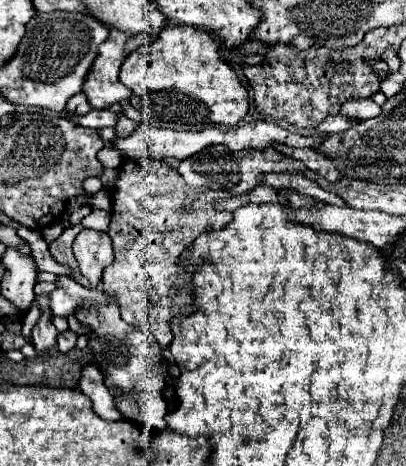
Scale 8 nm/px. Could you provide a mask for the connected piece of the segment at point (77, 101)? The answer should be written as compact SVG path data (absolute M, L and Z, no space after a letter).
M80 92L80 94L76 94L76 96L72 96L70 100L68 100L68 104L66 104L66 112L70 112L70 114L76 114L76 116L84 116L84 114L88 114L92 108L90 108L90 104L88 104L88 100L86 100L86 96Z

